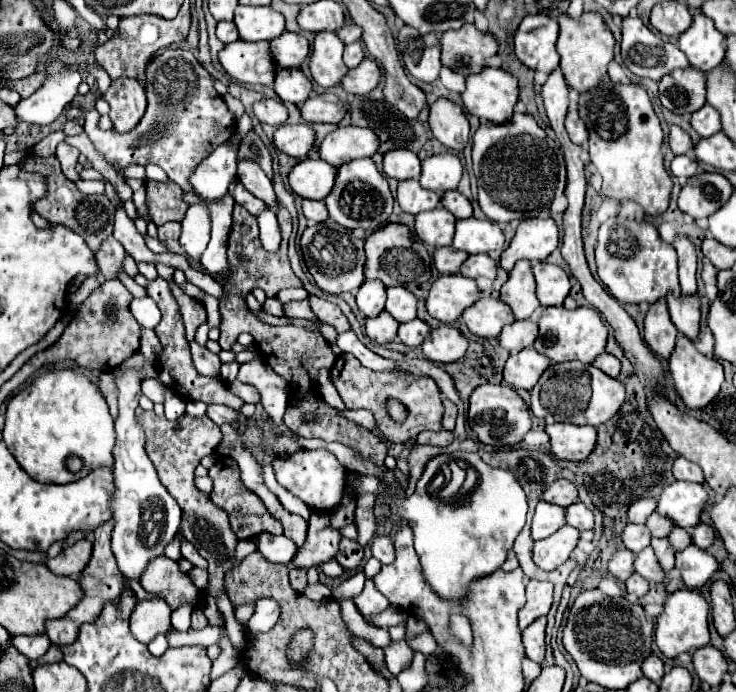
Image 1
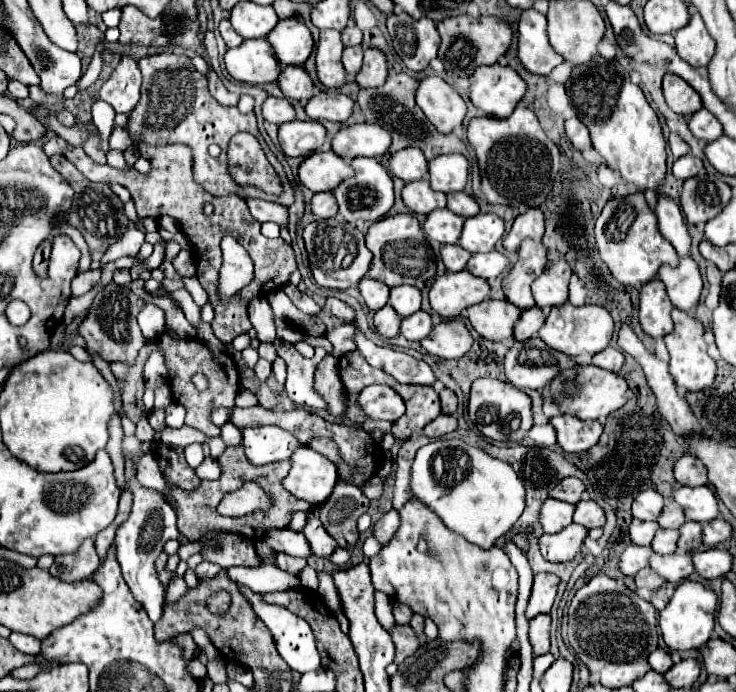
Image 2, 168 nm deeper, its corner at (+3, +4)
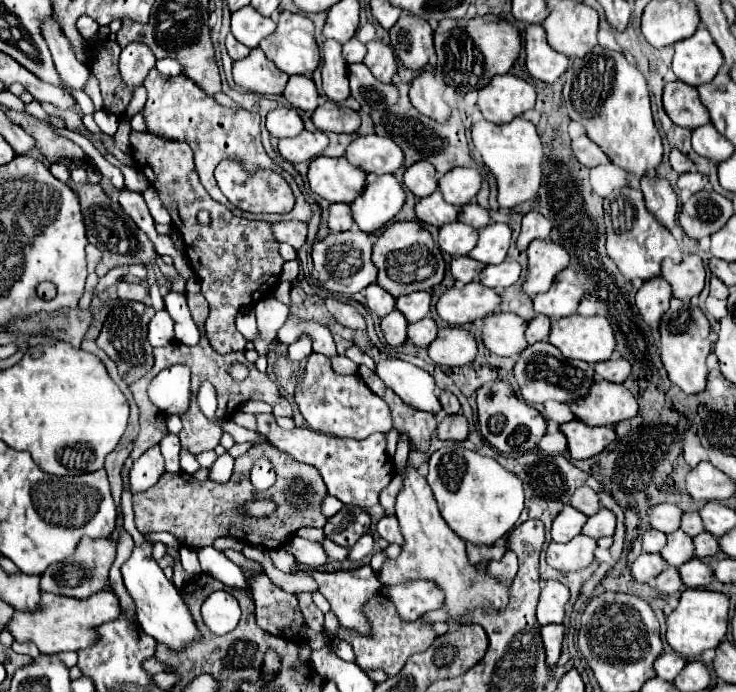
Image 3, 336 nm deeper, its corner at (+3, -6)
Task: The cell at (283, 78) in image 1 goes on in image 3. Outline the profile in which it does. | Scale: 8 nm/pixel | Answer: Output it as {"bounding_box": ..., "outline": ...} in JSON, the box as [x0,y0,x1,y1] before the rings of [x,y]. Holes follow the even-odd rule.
{"bounding_box":[282,76,318,112],"outline":[[[290,76],[282,96],[296,110],[310,112],[310,110],[316,110],[316,106],[318,106],[318,92],[316,92],[312,78],[308,78],[308,76]]]}

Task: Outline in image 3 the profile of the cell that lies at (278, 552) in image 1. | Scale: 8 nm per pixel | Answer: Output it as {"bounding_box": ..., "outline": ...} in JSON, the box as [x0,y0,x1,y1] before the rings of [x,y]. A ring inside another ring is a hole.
{"bounding_box":[288,536,326,568],"outline":[[[294,536],[288,548],[298,564],[304,564],[310,568],[320,568],[322,564],[326,564],[326,554],[318,542],[310,542],[310,540]]]}

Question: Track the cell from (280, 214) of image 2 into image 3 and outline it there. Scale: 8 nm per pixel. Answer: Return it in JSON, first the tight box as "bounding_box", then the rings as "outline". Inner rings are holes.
{"bounding_box":[272,220,306,248],"outline":[[[282,220],[272,224],[272,234],[278,242],[288,242],[292,248],[300,248],[306,240],[306,222],[294,222],[294,220]]]}

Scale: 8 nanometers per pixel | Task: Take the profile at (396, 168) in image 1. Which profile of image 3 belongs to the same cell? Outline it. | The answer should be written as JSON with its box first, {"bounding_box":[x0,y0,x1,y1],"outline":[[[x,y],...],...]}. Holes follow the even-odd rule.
{"bounding_box":[404,162,438,198],"outline":[[[416,162],[404,172],[404,186],[418,198],[428,196],[438,188],[438,178],[430,162]]]}

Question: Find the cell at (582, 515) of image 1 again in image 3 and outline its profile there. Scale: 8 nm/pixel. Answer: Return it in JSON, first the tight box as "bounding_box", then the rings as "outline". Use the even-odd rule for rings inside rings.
{"bounding_box":[582,508,616,540],"outline":[[[600,508],[598,514],[590,516],[588,522],[582,526],[582,534],[598,540],[602,536],[612,536],[614,534],[614,526],[616,526],[616,516],[610,510]]]}

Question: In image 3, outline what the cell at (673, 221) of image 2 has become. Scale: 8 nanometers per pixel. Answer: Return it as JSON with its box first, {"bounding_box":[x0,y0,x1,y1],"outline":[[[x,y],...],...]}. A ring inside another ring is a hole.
{"bounding_box":[642,174,678,232],"outline":[[[646,174],[642,178],[642,194],[646,200],[646,206],[654,218],[668,228],[670,232],[676,230],[676,212],[678,212],[678,202],[676,194],[672,192],[670,184],[654,174]]]}

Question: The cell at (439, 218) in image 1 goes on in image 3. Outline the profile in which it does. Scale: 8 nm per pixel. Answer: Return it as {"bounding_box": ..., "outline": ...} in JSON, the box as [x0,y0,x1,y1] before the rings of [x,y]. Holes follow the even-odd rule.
{"bounding_box":[438,222,478,256],"outline":[[[448,222],[440,226],[438,246],[450,256],[466,256],[478,240],[478,230],[472,226],[464,226],[462,222]]]}

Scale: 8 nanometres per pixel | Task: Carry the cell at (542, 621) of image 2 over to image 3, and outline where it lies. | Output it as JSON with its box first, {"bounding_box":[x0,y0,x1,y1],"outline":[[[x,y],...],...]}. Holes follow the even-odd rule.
{"bounding_box":[540,624,564,668],"outline":[[[546,624],[540,628],[544,650],[546,650],[546,664],[550,668],[556,666],[560,658],[560,648],[562,648],[562,636],[564,636],[564,626],[562,624]]]}

